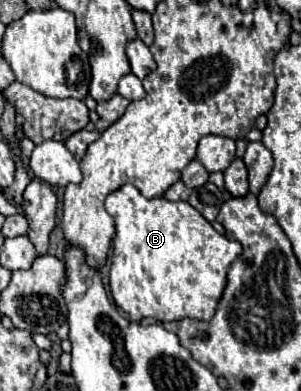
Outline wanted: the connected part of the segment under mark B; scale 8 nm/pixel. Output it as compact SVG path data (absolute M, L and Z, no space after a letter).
M124 184L106 198L106 212L116 222L116 236L110 264L110 290L118 308L122 308L130 320L154 318L158 322L172 322L180 318L210 320L216 304L226 286L228 266L240 256L242 246L234 240L218 234L212 224L198 214L188 202L170 202L166 198L146 198L142 192Z

